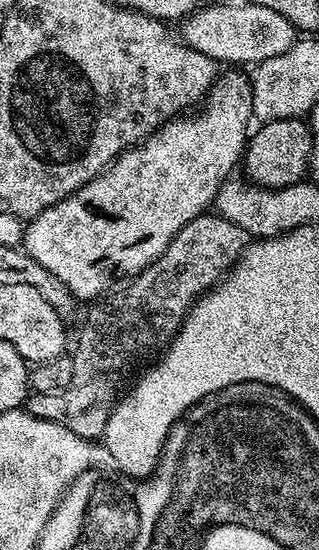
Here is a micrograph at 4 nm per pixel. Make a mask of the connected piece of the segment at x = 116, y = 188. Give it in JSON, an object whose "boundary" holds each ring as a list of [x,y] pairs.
{"boundary":[[[228,70],[225,72],[228,73],[225,76],[223,73],[217,79],[195,114],[181,114],[174,120],[167,120],[161,128],[142,141],[142,146],[129,148],[127,152],[117,156],[100,175],[95,176],[90,182],[86,182],[86,186],[82,186],[74,194],[62,198],[62,202],[42,210],[42,214],[38,214],[33,220],[27,221],[25,228],[28,229],[24,232],[23,251],[27,252],[30,258],[34,258],[34,262],[38,262],[38,266],[44,266],[50,274],[54,274],[54,278],[58,278],[58,282],[62,282],[62,286],[66,286],[66,290],[70,290],[70,294],[76,297],[77,301],[95,301],[97,298],[103,297],[117,282],[136,276],[142,270],[146,270],[146,266],[153,264],[164,253],[166,246],[170,246],[170,242],[178,234],[178,230],[182,230],[182,226],[186,226],[186,222],[205,215],[213,207],[218,190],[235,173],[232,172],[235,168],[237,171],[250,135],[248,123],[253,123],[254,120],[252,115],[252,81],[247,75],[243,76],[240,73],[243,71]]]}

